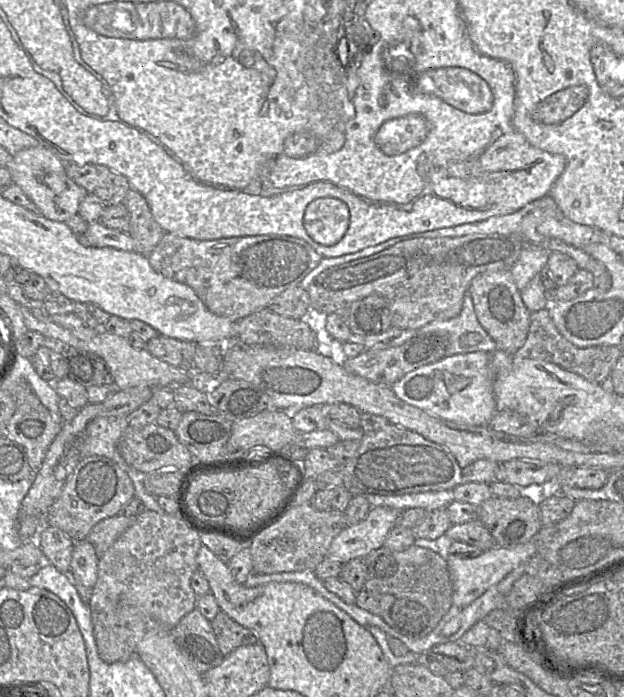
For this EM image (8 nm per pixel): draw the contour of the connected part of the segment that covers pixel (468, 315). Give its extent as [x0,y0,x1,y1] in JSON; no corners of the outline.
[417,290,499,357]

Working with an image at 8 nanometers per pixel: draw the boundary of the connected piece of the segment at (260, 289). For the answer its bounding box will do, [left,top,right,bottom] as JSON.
[148,233,324,322]

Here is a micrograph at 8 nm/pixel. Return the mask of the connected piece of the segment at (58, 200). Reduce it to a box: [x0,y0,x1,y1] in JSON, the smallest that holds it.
[7,145,88,222]

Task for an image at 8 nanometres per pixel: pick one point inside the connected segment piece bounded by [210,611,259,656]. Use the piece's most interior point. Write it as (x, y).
(230, 635)

